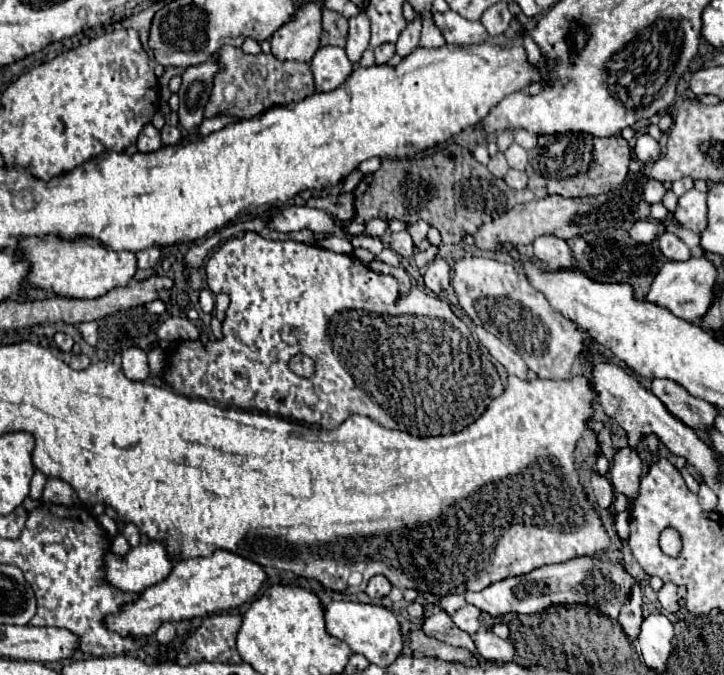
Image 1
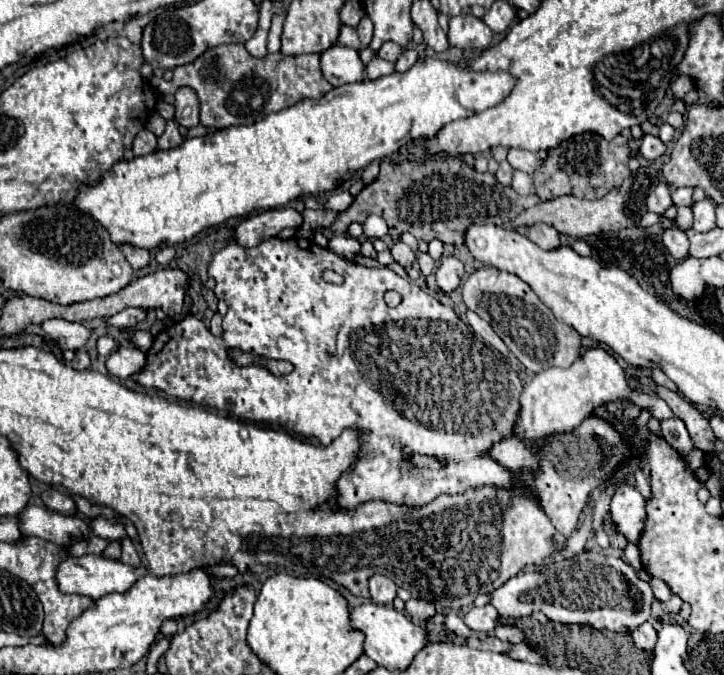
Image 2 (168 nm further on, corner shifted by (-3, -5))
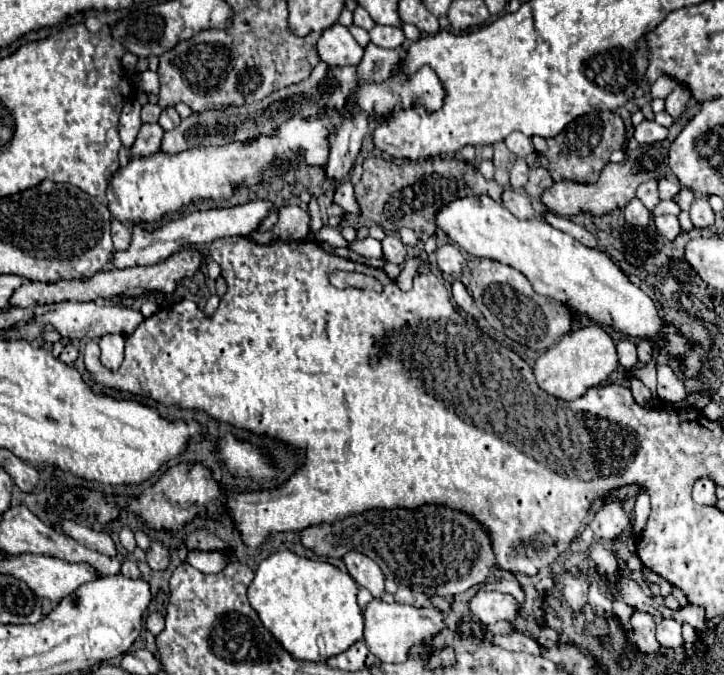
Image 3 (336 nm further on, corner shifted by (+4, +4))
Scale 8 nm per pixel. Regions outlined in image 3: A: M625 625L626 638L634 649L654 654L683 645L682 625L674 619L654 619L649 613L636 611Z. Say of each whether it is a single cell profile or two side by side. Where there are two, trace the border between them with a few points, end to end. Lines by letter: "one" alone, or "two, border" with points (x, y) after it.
A: two, border (657, 619), (655, 622), (655, 637), (663, 650)

